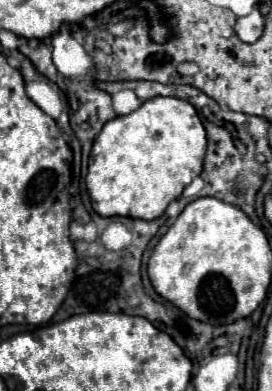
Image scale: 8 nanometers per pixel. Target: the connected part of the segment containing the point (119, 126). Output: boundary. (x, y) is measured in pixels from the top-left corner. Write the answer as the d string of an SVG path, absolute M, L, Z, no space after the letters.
M157 97L157 99L149 99L149 101L141 103L141 107L135 109L133 113L115 117L109 123L105 123L105 127L101 129L101 133L95 137L93 149L91 149L91 155L89 155L89 173L87 173L87 189L89 189L89 195L91 195L91 205L103 217L121 215L121 217L133 217L133 219L145 219L145 221L157 219L157 217L161 217L165 213L167 205L171 201L175 201L183 193L183 189L201 173L203 159L205 159L205 151L207 151L205 129L203 129L203 123L201 123L201 119L199 119L199 115L197 115L197 111L195 111L195 107L191 103L185 103L183 99L177 99L177 97Z

